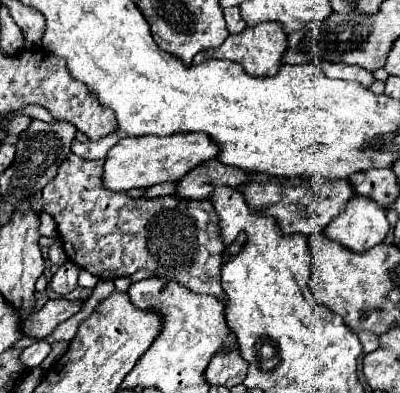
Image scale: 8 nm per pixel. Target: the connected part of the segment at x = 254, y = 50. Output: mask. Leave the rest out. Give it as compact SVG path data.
M260 22L256 26L248 26L240 34L230 34L226 42L218 48L206 50L206 58L224 58L244 66L246 74L250 76L274 76L280 68L280 58L286 50L286 34L280 22Z

